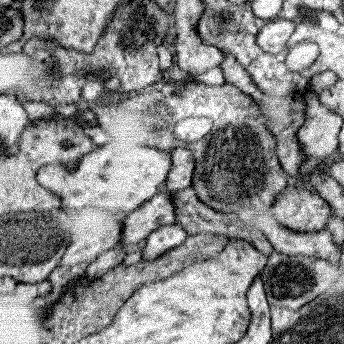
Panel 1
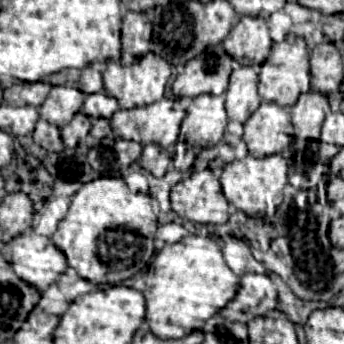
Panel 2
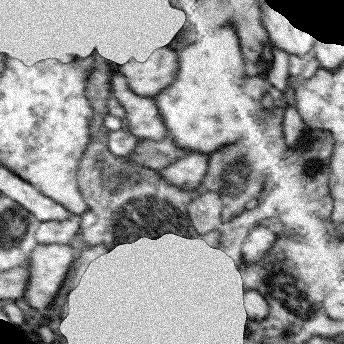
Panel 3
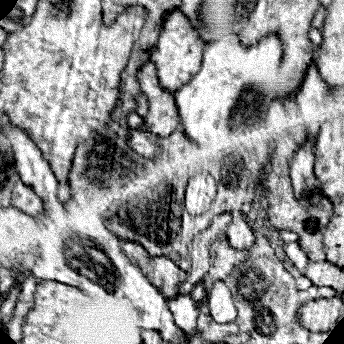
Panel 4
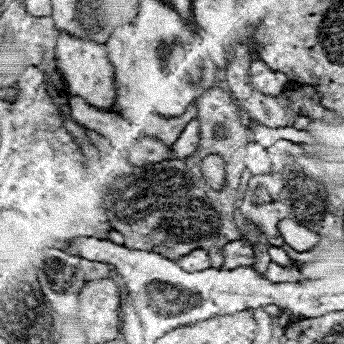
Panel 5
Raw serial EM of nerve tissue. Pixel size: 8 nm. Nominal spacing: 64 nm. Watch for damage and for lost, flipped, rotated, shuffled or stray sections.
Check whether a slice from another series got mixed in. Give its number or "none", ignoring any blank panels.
2

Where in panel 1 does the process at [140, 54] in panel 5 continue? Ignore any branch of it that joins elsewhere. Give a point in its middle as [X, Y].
[118, 178]

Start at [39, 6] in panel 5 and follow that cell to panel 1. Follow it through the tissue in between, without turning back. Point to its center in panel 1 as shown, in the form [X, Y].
[6, 286]

